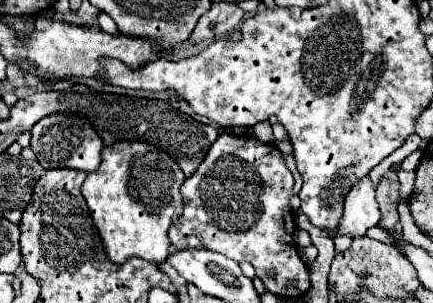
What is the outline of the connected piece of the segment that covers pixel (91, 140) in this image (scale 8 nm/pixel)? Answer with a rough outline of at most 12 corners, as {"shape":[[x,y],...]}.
{"shape":[[58,113],[32,127],[44,169],[100,165],[102,141],[82,117]]}

